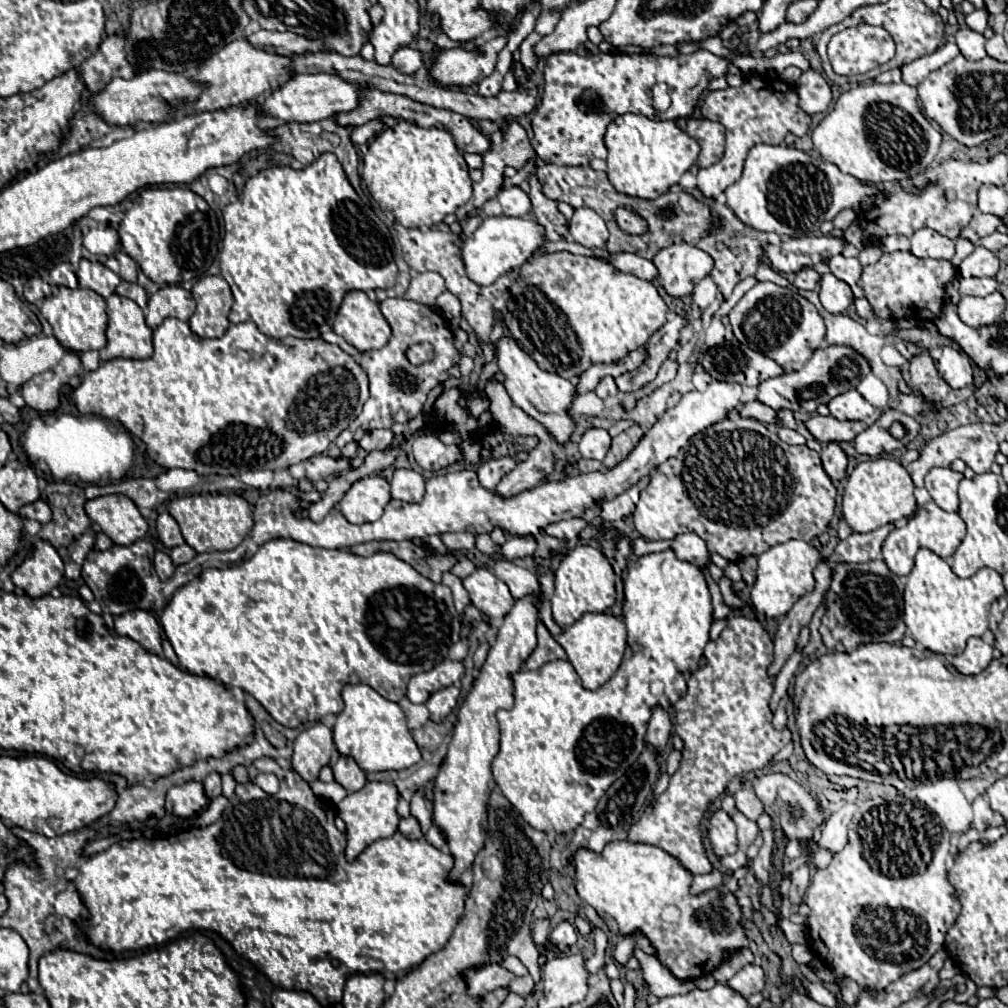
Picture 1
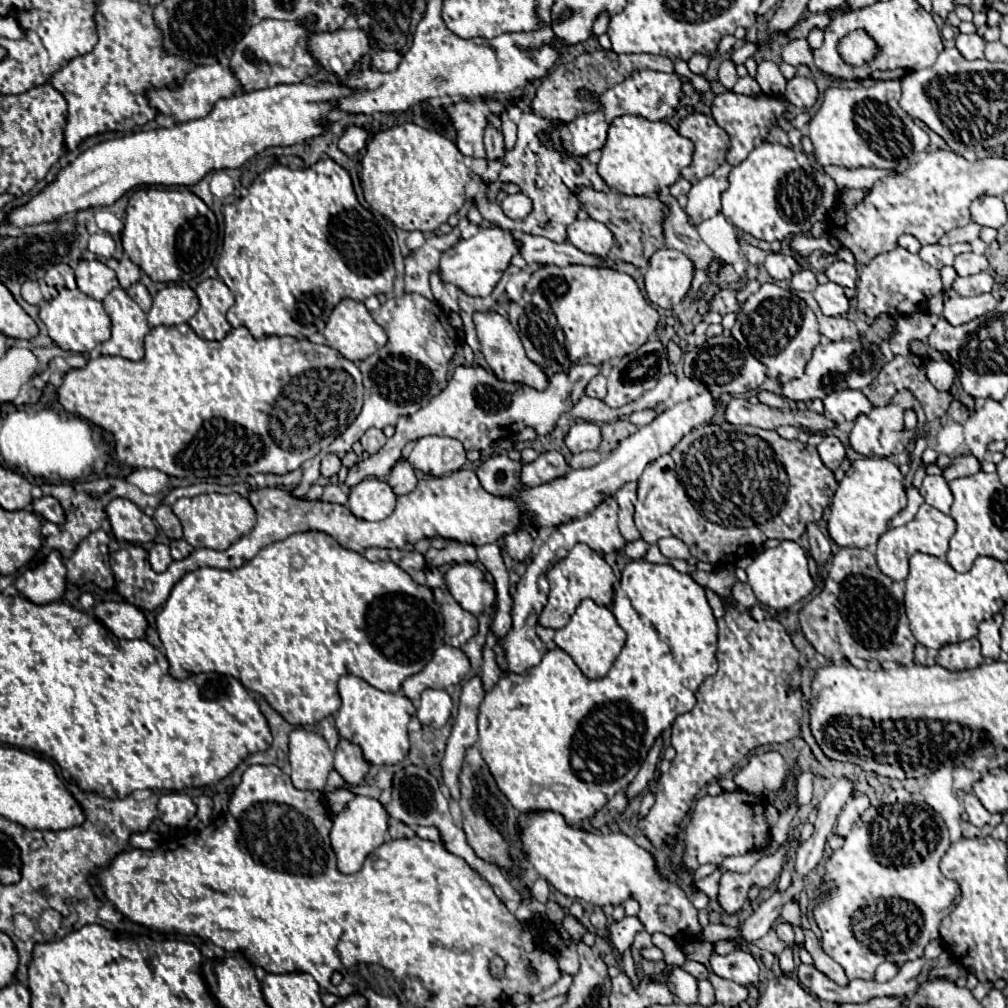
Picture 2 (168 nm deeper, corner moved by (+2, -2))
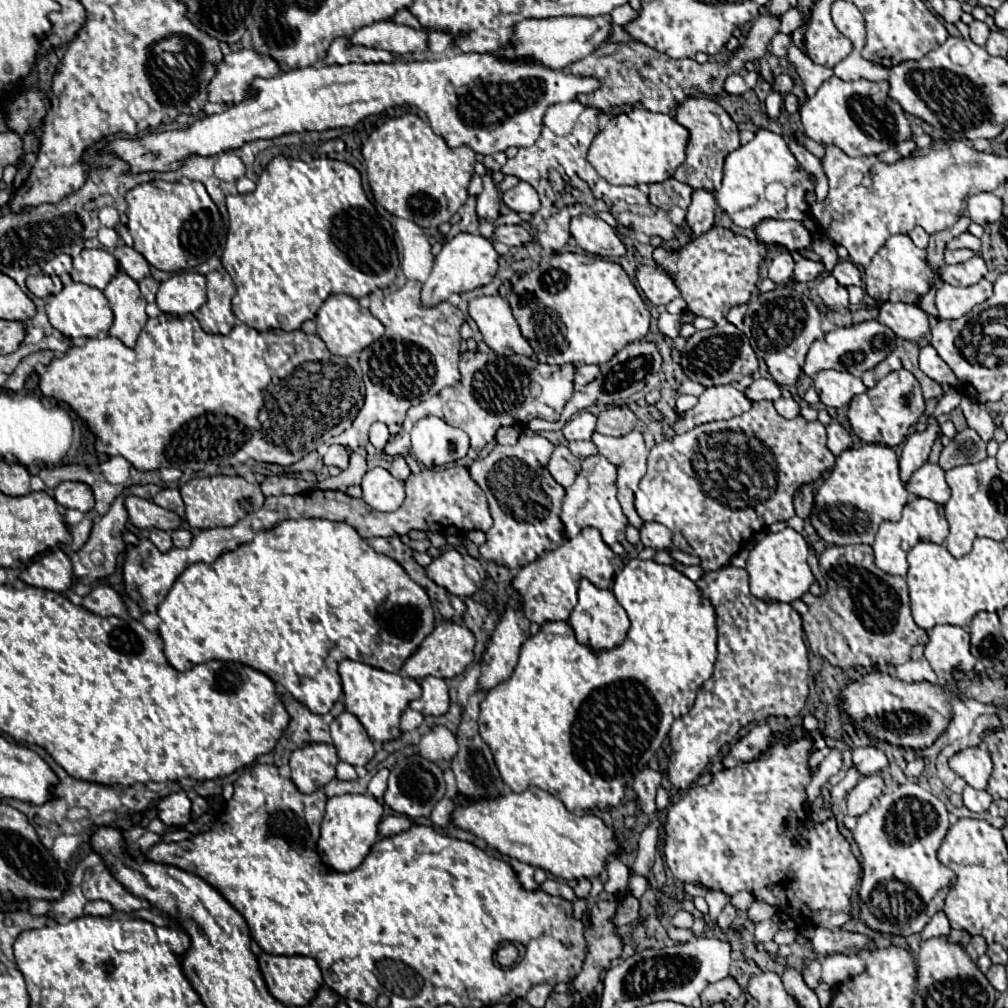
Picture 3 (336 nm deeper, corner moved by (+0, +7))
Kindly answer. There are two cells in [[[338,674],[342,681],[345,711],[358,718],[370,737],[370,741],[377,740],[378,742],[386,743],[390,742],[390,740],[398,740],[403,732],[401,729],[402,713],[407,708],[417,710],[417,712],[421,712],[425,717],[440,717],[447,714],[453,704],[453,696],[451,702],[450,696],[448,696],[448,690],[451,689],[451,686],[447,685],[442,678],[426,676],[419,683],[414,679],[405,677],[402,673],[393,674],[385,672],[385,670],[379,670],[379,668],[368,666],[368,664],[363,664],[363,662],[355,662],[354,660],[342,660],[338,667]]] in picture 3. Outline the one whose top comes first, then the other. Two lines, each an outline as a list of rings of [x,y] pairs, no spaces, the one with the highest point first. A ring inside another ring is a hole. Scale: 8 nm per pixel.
[[[342,660],[338,667],[338,674],[342,681],[345,711],[358,718],[370,741],[386,743],[390,740],[398,740],[403,732],[402,713],[409,708],[413,700],[422,695],[420,683],[405,677],[402,673],[385,672],[354,660]]]
[[[426,676],[420,681],[420,686],[422,695],[413,700],[409,704],[409,708],[421,712],[425,717],[440,717],[447,714],[453,704],[453,696],[451,702],[450,696],[448,696],[448,690],[451,689],[451,686],[447,685],[444,679],[434,676]]]

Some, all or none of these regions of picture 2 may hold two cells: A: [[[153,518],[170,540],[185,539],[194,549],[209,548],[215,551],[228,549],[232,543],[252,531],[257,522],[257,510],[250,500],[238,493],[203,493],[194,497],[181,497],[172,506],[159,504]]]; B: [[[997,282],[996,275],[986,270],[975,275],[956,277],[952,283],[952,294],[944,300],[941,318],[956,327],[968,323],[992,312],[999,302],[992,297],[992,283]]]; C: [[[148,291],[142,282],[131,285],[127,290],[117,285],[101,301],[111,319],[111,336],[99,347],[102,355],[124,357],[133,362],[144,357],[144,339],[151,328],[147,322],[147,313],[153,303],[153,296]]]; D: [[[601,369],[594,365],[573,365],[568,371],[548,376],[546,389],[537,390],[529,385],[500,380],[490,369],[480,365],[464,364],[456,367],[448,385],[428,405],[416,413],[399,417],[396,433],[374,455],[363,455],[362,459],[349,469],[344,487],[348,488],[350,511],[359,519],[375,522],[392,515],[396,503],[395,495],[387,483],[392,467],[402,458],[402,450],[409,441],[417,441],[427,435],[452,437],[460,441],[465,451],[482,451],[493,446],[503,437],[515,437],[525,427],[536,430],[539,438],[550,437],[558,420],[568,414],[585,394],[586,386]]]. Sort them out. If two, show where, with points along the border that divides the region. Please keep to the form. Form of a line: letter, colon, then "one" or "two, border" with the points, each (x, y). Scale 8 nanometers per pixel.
A: two, border (172, 506), (171, 511), (181, 524), (183, 537)
B: two, border (993, 291), (969, 296), (952, 294)
C: two, border (127, 290), (127, 294), (146, 314)
D: two, border (385, 479), (373, 476), (364, 477), (348, 489)

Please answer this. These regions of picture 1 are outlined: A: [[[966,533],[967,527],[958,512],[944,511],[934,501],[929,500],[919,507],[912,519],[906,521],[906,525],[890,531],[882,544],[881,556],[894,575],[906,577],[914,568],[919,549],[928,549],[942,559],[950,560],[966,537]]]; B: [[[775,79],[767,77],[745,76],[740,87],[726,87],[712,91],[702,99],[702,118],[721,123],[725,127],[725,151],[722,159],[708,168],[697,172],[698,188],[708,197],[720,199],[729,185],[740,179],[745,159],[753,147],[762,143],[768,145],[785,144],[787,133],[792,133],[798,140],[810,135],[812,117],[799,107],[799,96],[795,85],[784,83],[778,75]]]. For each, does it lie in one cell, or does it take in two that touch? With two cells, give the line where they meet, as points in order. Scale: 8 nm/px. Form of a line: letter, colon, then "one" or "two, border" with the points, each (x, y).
A: one
B: one

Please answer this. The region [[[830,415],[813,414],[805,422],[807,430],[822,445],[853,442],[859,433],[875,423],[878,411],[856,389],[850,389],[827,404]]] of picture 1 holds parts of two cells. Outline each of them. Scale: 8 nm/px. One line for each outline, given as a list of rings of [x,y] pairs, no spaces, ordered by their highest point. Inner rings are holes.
[[[850,389],[831,399],[827,404],[830,415],[839,421],[863,421],[873,424],[878,418],[878,411],[868,403],[856,389]]]
[[[817,413],[811,415],[805,425],[810,434],[822,445],[844,441],[853,442],[856,436],[869,426],[863,421],[839,421],[832,415],[822,417]]]

